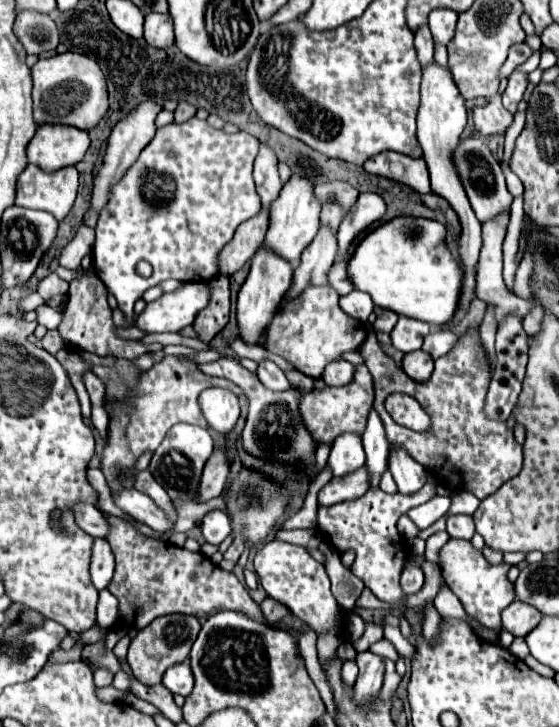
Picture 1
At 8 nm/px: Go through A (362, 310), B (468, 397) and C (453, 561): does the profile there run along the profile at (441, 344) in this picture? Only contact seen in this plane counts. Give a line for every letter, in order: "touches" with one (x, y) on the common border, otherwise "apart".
A: apart
B: touches (449, 351)
C: apart

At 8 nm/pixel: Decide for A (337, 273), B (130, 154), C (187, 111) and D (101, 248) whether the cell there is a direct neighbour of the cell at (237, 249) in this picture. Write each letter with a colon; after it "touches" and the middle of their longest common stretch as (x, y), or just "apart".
A: apart
B: apart
C: apart
D: touches (233, 239)

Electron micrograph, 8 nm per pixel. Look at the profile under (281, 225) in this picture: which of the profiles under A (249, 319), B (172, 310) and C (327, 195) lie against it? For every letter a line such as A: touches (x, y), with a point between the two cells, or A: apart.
A: touches (277, 255)
B: apart
C: touches (319, 205)

